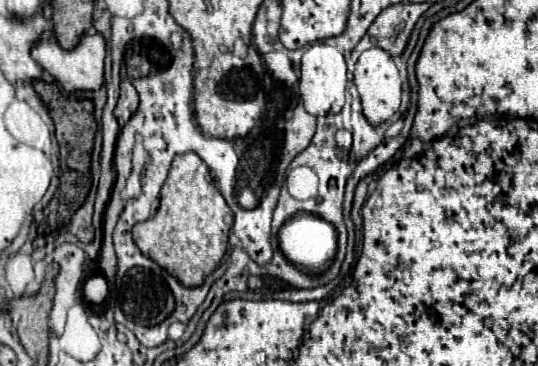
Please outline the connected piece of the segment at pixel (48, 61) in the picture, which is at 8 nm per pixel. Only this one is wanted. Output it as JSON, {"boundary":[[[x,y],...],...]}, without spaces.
{"boundary":[[[45,30],[31,48],[33,60],[37,60],[65,90],[99,90],[103,86],[103,60],[105,60],[105,40],[99,32],[83,34],[73,50],[63,50],[51,30]]]}

